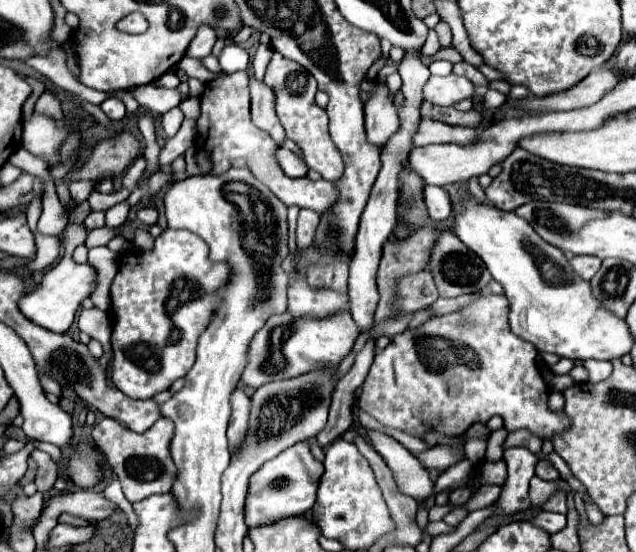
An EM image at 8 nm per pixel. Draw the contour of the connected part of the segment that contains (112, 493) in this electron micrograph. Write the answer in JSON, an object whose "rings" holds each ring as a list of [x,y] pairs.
{"rings":[[[112,480],[108,486],[106,486],[103,493],[107,499],[110,499],[110,501],[116,503],[119,509],[124,511],[127,518],[130,519],[130,525],[132,525],[132,529],[136,529],[136,517],[134,517],[132,503],[126,499],[119,480]]]}

